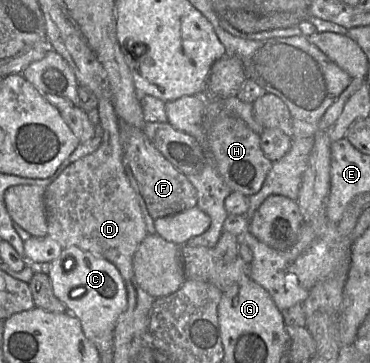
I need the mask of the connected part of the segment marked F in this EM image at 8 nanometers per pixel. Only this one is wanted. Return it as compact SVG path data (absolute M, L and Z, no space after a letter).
M118 121L123 147L124 169L129 166L135 177L150 216L155 220L197 206L197 192L188 177L175 168L149 141L144 129Z

